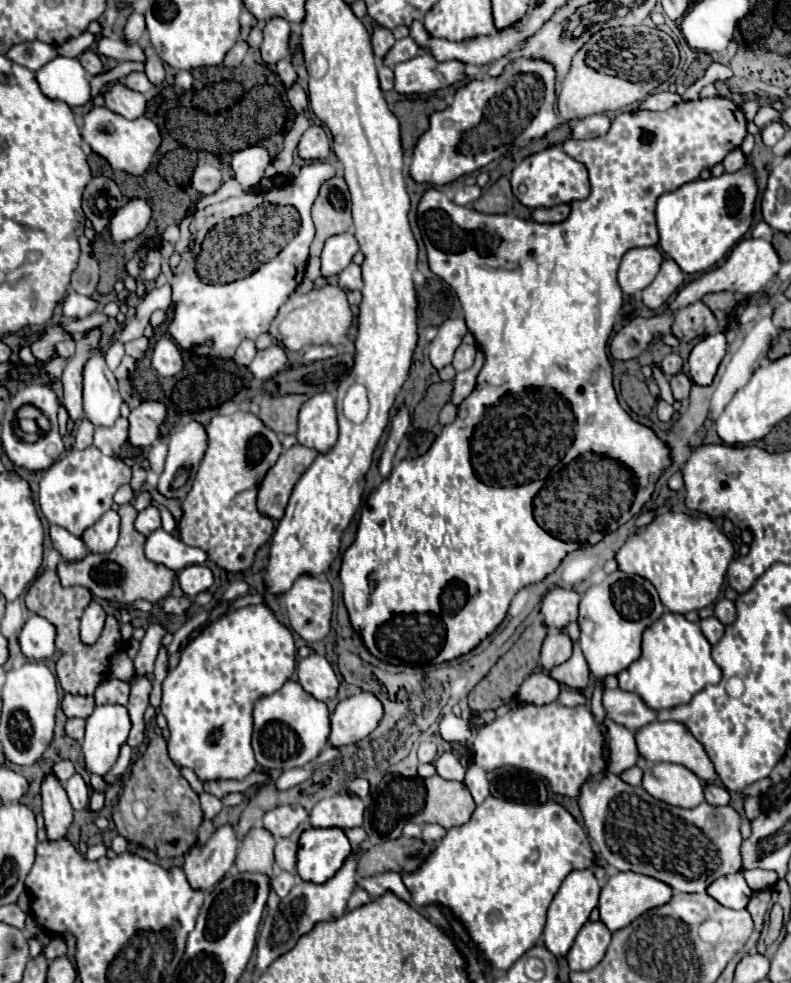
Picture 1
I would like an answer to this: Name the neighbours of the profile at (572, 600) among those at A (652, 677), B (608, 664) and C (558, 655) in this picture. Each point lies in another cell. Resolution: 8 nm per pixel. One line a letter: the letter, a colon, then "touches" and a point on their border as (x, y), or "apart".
A: apart
B: touches (578, 607)
C: touches (557, 630)

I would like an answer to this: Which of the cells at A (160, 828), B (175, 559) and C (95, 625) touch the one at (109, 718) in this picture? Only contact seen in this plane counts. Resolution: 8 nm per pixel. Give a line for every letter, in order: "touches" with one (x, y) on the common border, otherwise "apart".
A: apart
B: apart
C: apart

